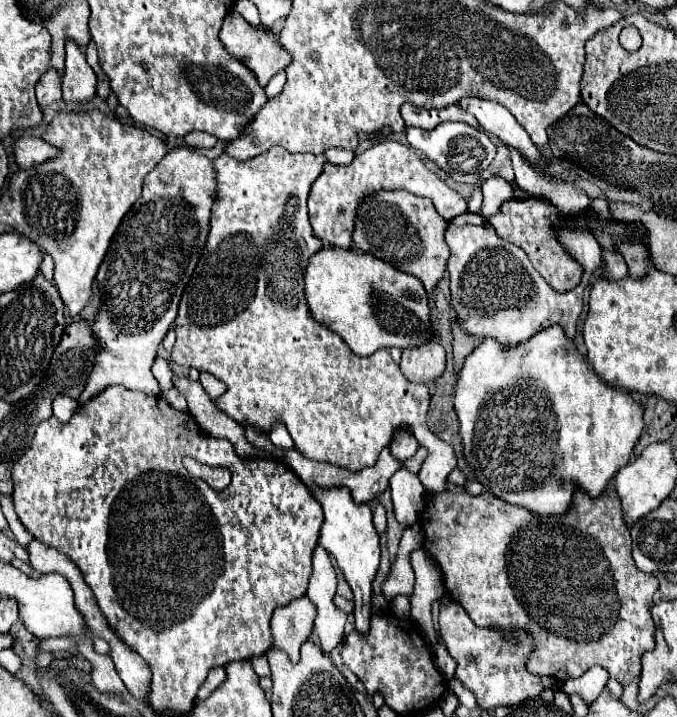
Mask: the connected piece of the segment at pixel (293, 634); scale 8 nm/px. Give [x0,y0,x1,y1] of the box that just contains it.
[271,597,315,663]

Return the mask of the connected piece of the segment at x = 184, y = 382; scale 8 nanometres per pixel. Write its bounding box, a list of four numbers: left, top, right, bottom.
[173,375,265,457]

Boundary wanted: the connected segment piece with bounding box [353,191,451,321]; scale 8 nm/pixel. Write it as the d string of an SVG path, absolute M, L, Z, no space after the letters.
M379 191L371 199L367 199L367 203L363 203L363 207L359 209L353 243L357 243L361 251L391 263L399 271L415 275L429 293L429 305L433 309L431 321L435 321L433 289L441 281L451 253L447 243L443 241L445 231L447 221L435 211L429 199L417 197L407 191Z

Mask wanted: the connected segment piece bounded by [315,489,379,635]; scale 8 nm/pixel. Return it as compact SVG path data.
M317 489L315 497L325 511L319 547L323 547L331 557L335 557L339 569L343 571L343 577L355 595L355 629L359 635L367 635L371 619L371 583L379 567L379 535L373 527L373 513L369 505L353 503L347 489Z

